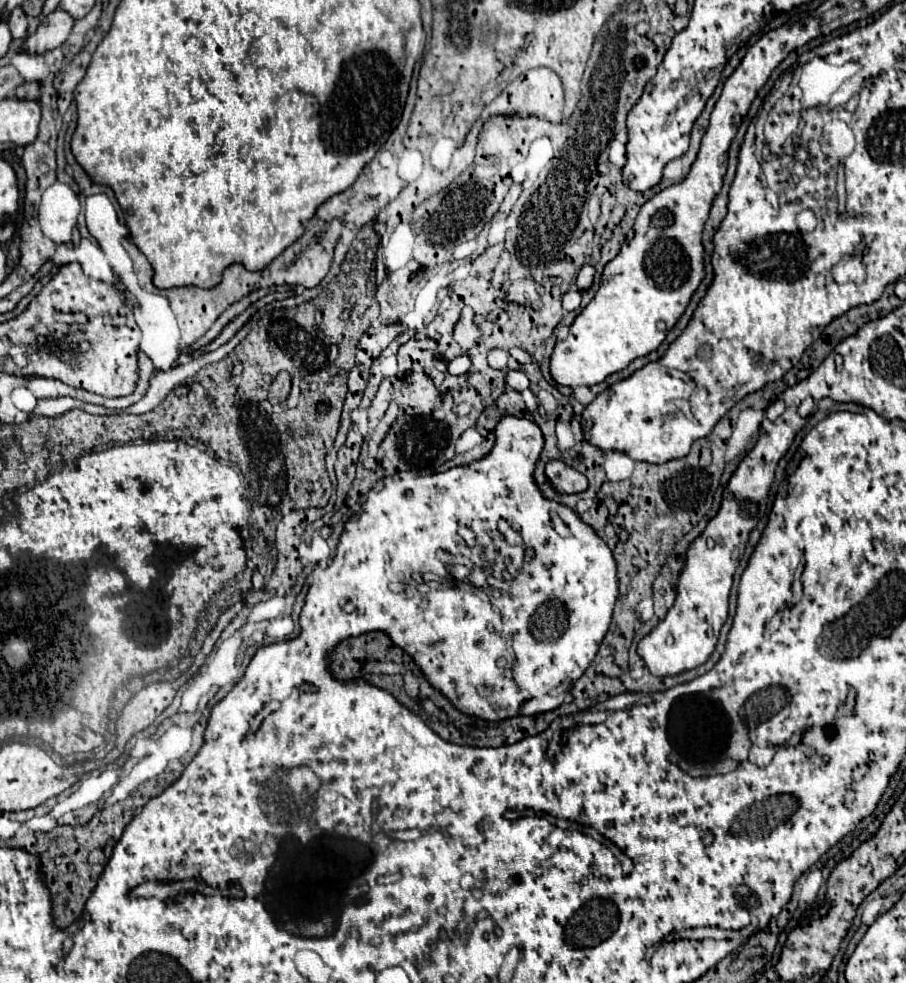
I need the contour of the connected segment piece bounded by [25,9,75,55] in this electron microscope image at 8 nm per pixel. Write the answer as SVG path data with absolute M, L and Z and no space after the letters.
M55 9L43 19L37 33L25 39L25 53L35 55L35 53L43 53L45 49L49 51L59 47L61 43L67 41L73 25L75 25L75 19L67 11Z

